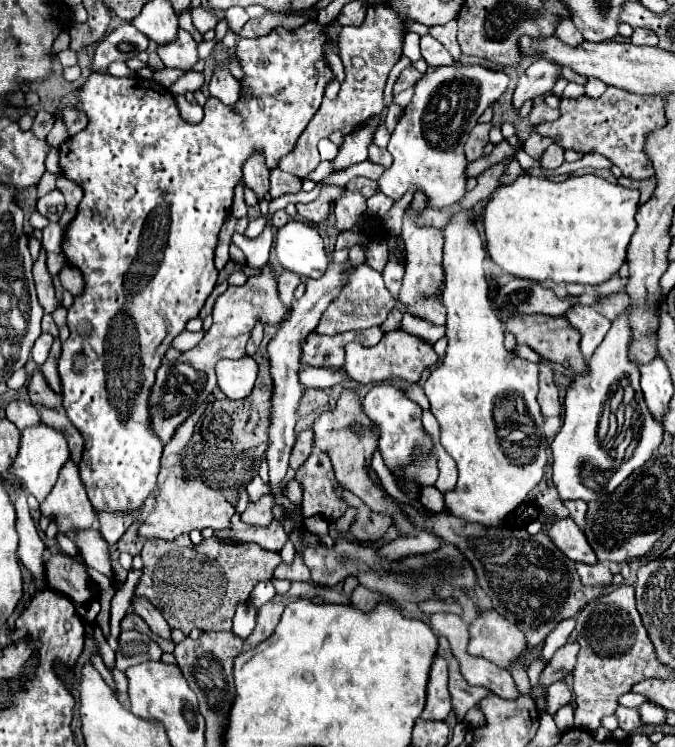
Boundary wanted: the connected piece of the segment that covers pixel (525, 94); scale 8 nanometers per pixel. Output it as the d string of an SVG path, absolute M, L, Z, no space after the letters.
M550 59L534 61L518 79L518 87L514 91L514 107L520 109L526 99L534 99L550 93L560 77L560 71L562 67Z

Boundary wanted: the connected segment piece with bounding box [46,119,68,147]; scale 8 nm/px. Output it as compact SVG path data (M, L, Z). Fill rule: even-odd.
M56 119L56 125L52 127L52 131L48 133L48 137L46 137L54 147L60 147L66 139L68 139L68 133L66 133L66 127L64 127L64 123L60 121L60 119Z

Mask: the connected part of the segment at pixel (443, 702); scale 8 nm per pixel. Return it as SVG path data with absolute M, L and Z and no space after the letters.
M442 657L434 659L432 679L428 683L428 699L422 711L422 719L444 721L452 711L452 699L448 691L448 665Z

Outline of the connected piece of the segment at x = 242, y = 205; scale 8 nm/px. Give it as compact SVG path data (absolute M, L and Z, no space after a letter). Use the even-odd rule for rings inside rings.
M243 182L239 183L234 190L234 199L231 207L231 214L236 218L242 218L247 215L248 206L244 200L244 188Z

